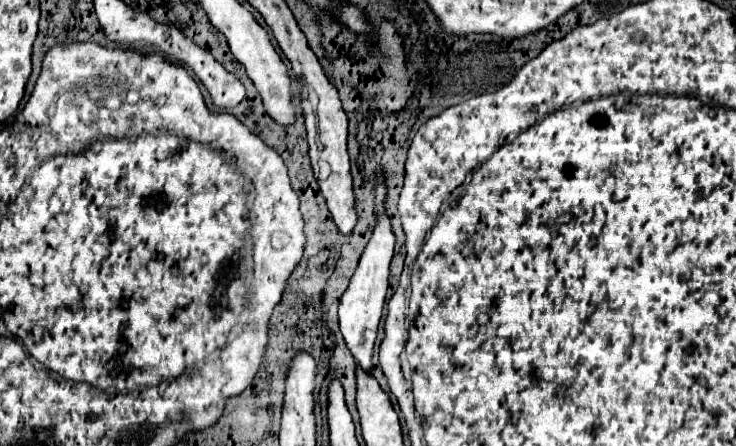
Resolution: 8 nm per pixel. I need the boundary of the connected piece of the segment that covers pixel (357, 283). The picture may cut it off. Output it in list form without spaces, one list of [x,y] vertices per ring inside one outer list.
[[[378,176],[376,180],[376,188],[374,188],[374,194],[376,194],[376,212],[378,212],[378,226],[360,258],[360,264],[350,280],[350,286],[346,290],[346,294],[342,296],[342,302],[340,302],[340,330],[342,330],[342,336],[346,340],[346,346],[348,350],[352,352],[356,364],[372,374],[372,354],[374,354],[374,344],[376,344],[376,334],[378,334],[378,324],[380,324],[380,318],[382,318],[382,306],[384,306],[384,298],[386,298],[386,290],[388,290],[388,266],[390,266],[390,260],[392,260],[392,254],[394,254],[394,236],[392,236],[392,230],[390,230],[390,222],[388,222],[388,216],[384,216],[384,180]]]

